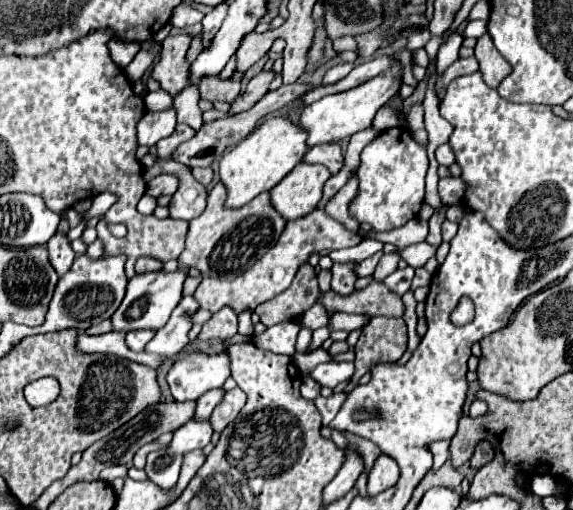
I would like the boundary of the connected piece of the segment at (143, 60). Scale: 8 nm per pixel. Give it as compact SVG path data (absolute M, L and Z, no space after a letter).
M157 43L153 45L151 51L139 51L139 55L125 67L127 79L131 79L131 83L139 81L139 79L145 75L145 71L155 63L157 53L159 53L159 45L157 45Z

